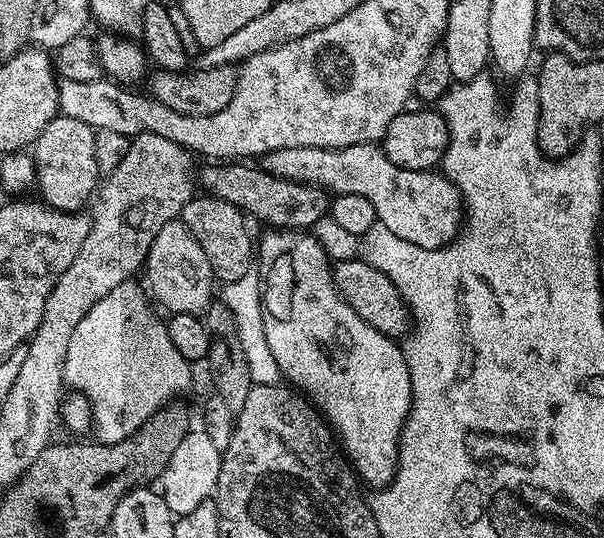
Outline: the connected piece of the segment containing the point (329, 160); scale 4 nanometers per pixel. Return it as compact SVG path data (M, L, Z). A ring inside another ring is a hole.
M365 142L364 144L352 144L348 148L340 148L339 150L329 150L328 148L280 148L276 152L268 152L261 155L260 166L270 174L275 174L277 177L286 178L289 181L302 182L304 185L317 186L329 192L331 195L337 196L340 194L351 194L352 196L365 196L372 208L376 208L376 216L378 222L388 228L388 232L392 232L396 236L400 236L402 240L408 240L410 244L416 244L420 248L428 248L429 250L439 250L441 246L446 246L449 242L454 241L458 237L464 225L464 199L461 192L454 187L446 178L446 175L441 172L431 172L429 170L405 170L396 164L392 164L392 160L388 160L388 156L382 151L381 145Z

